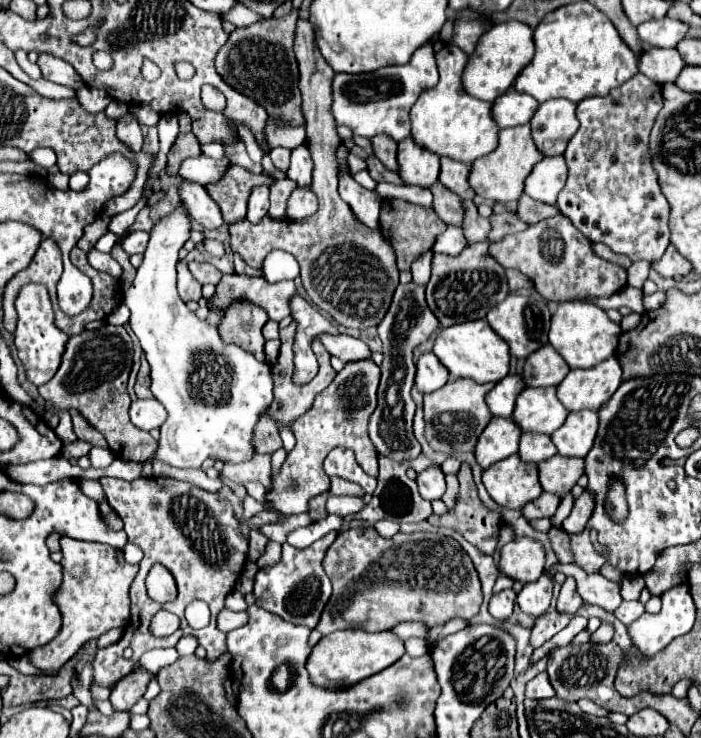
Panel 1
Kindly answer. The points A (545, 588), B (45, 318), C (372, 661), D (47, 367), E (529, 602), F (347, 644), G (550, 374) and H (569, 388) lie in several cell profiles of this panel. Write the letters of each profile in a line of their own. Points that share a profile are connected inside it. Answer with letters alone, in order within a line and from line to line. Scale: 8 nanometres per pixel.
A E
B D
C F
G
H

